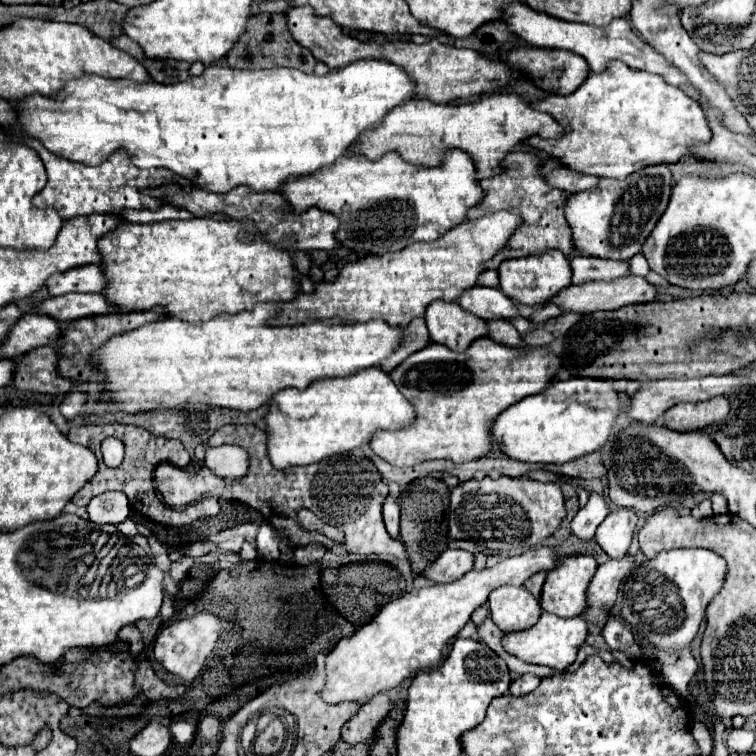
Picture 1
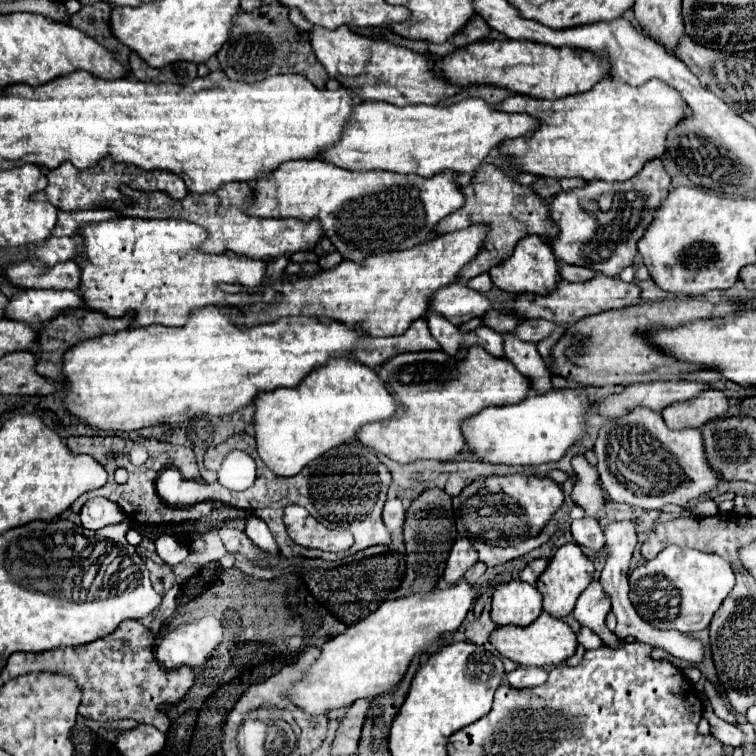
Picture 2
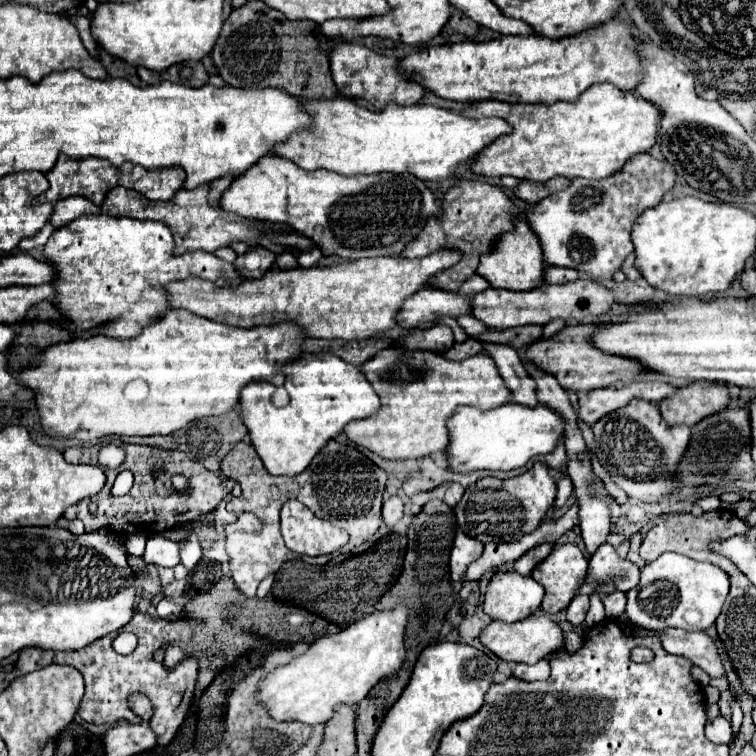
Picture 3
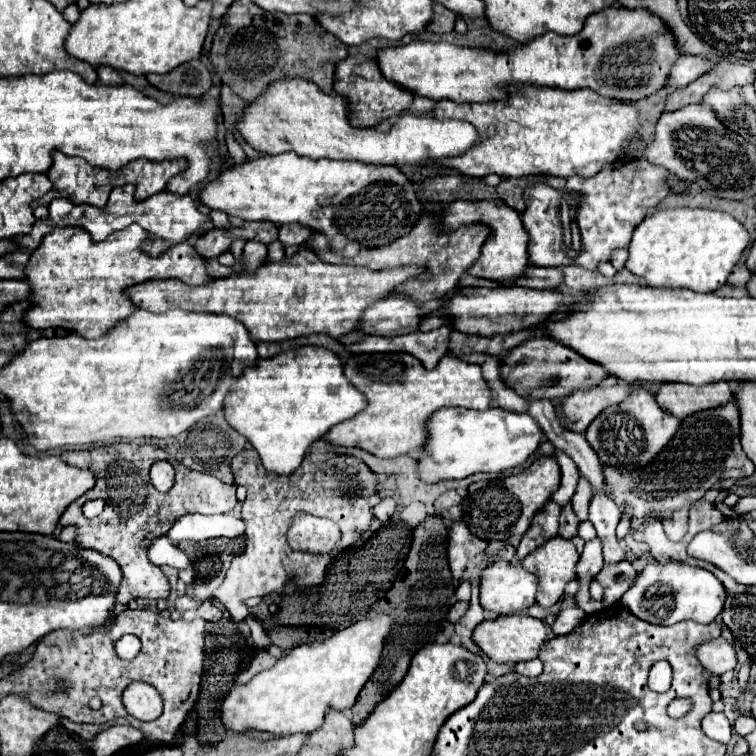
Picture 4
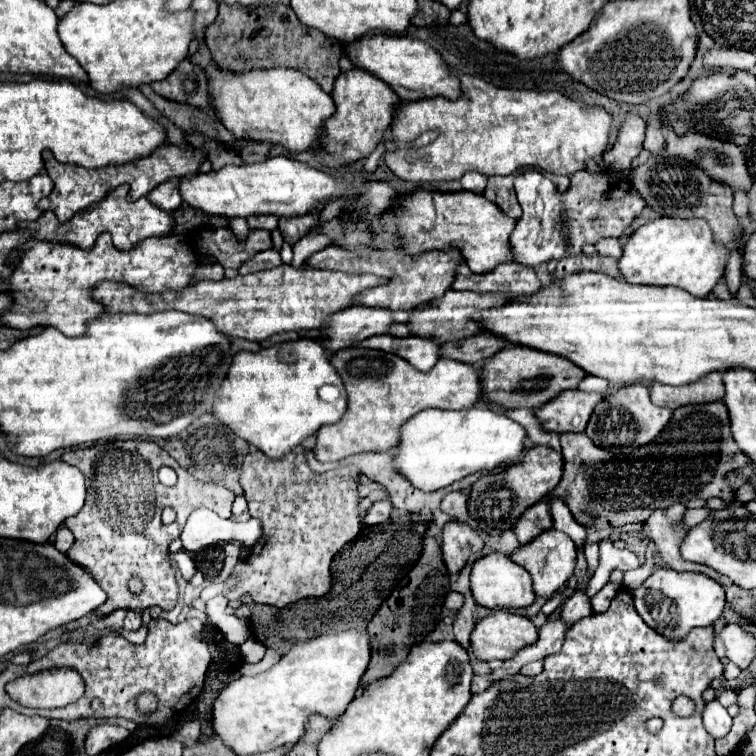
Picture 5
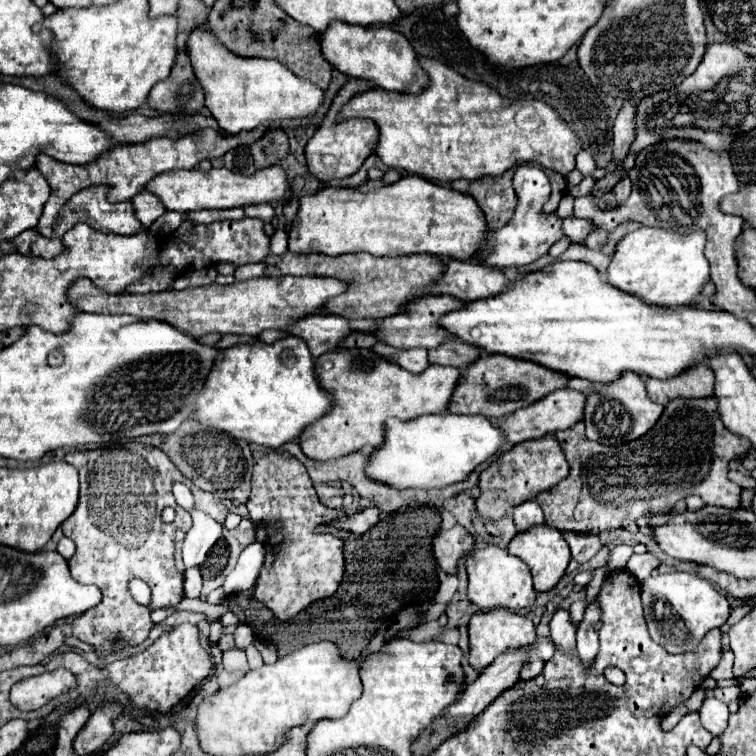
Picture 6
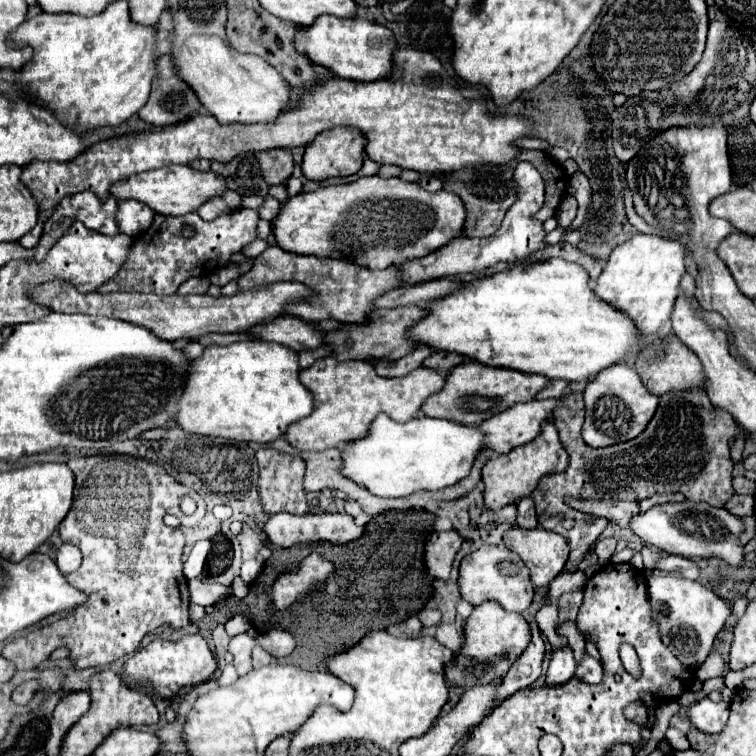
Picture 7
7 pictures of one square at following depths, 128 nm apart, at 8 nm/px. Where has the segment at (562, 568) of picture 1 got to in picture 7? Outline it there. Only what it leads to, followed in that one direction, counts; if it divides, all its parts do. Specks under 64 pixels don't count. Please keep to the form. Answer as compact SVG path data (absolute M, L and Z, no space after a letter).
M510 528L504 534L504 544L524 560L534 586L548 586L562 572L570 552L560 534L544 528Z

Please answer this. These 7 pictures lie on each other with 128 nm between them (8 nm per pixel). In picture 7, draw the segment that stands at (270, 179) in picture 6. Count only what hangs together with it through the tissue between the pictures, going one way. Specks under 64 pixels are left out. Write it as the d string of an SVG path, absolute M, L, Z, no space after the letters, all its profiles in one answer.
M170 164L170 166L132 174L124 180L118 180L116 184L112 184L110 190L112 190L110 194L116 200L138 200L138 202L146 204L148 208L152 208L156 214L180 216L180 214L196 212L208 198L222 194L228 188L226 188L224 180L220 180L220 176L216 176L214 172L200 172L200 170L194 170L190 166Z

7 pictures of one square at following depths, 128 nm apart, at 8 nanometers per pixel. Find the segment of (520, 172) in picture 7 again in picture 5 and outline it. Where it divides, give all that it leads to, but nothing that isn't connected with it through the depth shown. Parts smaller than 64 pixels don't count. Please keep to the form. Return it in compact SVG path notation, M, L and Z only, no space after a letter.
M526 170L516 176L514 188L522 206L522 218L510 234L510 244L514 262L524 266L580 254L584 244L596 244L600 238L620 238L646 206L628 182L614 182L610 172L576 172L572 186L566 192L558 192L554 182L542 172Z

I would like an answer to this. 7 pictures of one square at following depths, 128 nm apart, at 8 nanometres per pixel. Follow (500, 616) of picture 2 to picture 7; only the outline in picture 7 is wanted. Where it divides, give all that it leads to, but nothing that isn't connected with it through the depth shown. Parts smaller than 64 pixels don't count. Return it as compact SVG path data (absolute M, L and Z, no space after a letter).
M484 544L476 552L470 552L460 564L458 586L460 596L472 606L478 606L480 602L486 600L496 600L508 612L524 612L534 598L534 586L530 582L526 564L518 554L512 554L504 544L498 546Z

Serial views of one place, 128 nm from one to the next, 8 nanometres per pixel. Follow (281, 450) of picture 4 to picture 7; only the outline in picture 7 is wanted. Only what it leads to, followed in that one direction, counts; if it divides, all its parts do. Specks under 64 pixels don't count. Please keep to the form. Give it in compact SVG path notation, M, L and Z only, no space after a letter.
M236 342L230 346L208 346L204 354L190 362L184 390L178 402L176 422L184 432L228 438L238 442L272 442L284 434L288 424L308 416L314 408L312 394L298 380L296 352L272 342Z

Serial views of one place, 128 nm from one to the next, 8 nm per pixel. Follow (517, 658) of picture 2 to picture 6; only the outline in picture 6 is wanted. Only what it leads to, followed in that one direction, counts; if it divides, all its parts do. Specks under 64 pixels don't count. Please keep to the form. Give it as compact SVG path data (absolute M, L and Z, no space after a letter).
M500 608L486 610L486 612L476 612L470 618L468 632L470 632L470 658L468 658L468 662L478 672L484 670L486 666L490 666L500 654L522 648L522 646L528 646L536 640L536 630L534 630L532 620L528 620L526 616L520 616L516 612L500 610Z

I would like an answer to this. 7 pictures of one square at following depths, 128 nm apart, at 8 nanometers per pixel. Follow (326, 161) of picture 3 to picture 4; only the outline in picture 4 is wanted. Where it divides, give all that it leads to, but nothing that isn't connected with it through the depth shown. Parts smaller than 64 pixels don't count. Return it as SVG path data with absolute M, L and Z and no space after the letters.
M280 78L248 104L238 118L240 136L262 154L294 150L312 160L358 160L364 164L428 166L430 160L460 156L478 140L478 130L462 120L436 120L432 116L404 114L388 134L376 128L354 128L348 120L348 104L338 94L324 94L306 78Z

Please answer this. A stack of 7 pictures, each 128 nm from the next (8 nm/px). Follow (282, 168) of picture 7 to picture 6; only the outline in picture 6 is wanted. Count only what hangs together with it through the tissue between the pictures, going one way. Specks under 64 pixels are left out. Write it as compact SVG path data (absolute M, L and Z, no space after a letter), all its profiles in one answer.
M282 128L270 130L250 146L250 152L254 156L256 170L264 170L270 168L272 164L280 164L288 156L288 136L284 134Z

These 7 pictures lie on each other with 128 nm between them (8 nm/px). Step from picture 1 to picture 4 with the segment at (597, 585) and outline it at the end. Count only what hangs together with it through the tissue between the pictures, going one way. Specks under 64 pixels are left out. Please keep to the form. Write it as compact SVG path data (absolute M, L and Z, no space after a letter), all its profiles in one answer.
M566 608L566 610L560 610L558 616L556 616L556 622L552 624L552 632L556 636L566 636L570 634L580 622L584 620L584 612L580 612L580 608Z

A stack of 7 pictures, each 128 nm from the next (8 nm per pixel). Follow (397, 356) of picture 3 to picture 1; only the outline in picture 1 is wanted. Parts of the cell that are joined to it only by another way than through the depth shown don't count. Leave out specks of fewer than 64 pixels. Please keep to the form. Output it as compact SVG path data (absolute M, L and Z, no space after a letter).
M480 338L470 344L466 352L452 352L444 348L442 344L432 342L424 350L408 356L402 360L392 372L390 378L396 384L396 388L408 398L408 402L416 410L416 420L400 430L380 430L370 438L370 448L374 454L390 462L392 466L414 466L426 460L452 460L452 462L470 462L486 456L490 450L496 448L496 444L490 438L490 426L494 418L504 412L514 402L520 402L526 396L532 396L536 392L542 392L552 378L556 376L560 368L560 358L546 354L544 348L510 348L504 344L496 344L490 338Z

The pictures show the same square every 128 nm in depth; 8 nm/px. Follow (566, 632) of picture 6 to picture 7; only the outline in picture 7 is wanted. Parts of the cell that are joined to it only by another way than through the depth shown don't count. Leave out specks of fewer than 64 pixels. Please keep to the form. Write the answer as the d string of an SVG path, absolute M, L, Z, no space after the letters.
M568 646L560 648L560 650L552 650L550 666L546 672L546 686L566 684L570 678L574 678L574 670L576 670L576 662L574 662L572 650Z

